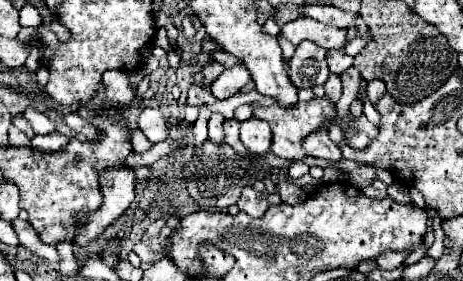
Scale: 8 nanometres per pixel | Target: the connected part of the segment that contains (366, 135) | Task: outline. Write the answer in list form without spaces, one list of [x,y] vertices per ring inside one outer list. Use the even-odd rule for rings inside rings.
[[[361,116],[359,124],[347,126],[345,124],[345,142],[351,148],[367,148],[375,138],[377,138],[377,126],[371,124],[365,116]]]

